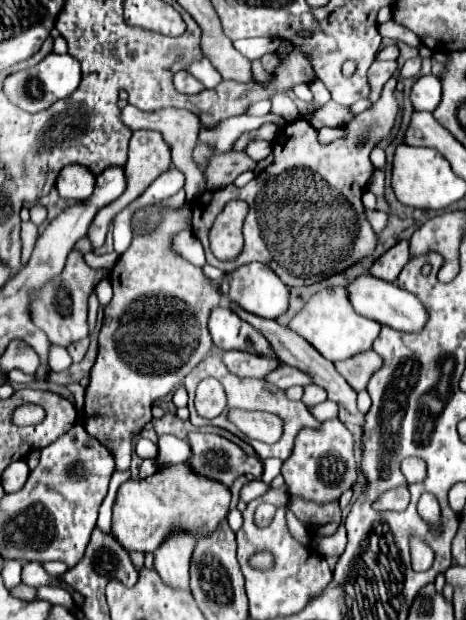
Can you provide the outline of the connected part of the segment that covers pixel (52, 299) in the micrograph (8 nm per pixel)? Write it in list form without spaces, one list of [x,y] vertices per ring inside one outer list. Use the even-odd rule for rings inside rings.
[[[72,251],[68,255],[64,273],[60,273],[60,277],[50,281],[44,289],[40,289],[36,293],[36,297],[32,299],[32,321],[48,335],[52,345],[68,347],[88,335],[88,325],[86,325],[88,297],[90,297],[92,289],[106,277],[108,277],[106,269],[90,269],[84,263],[82,253]]]

